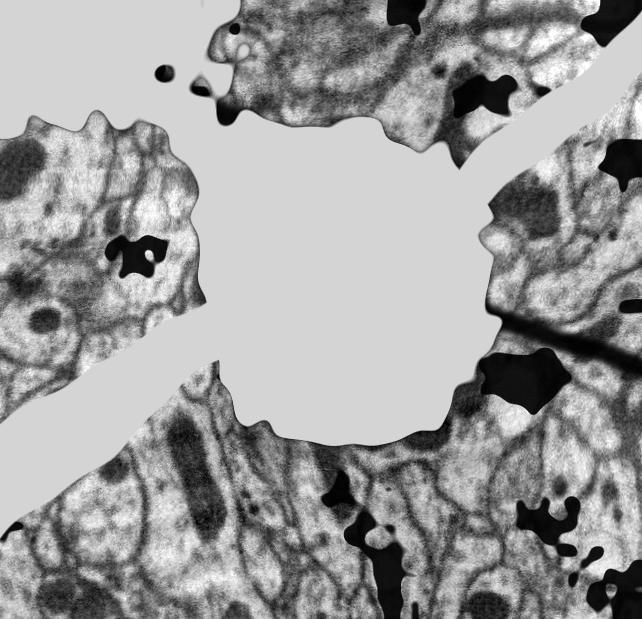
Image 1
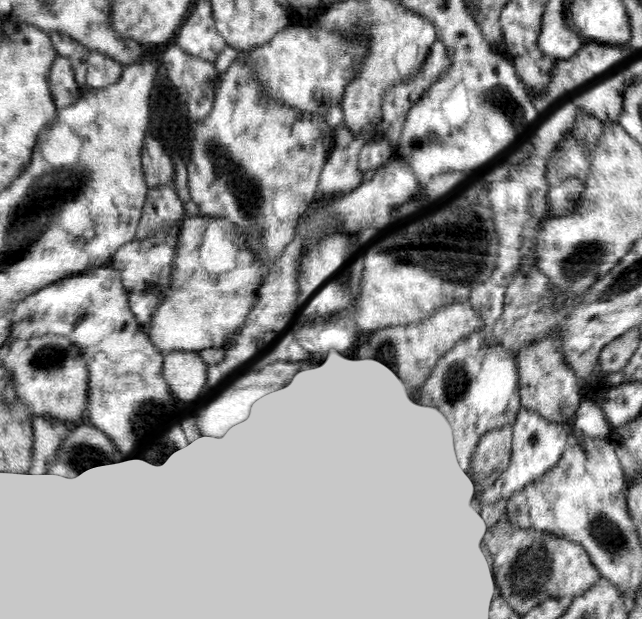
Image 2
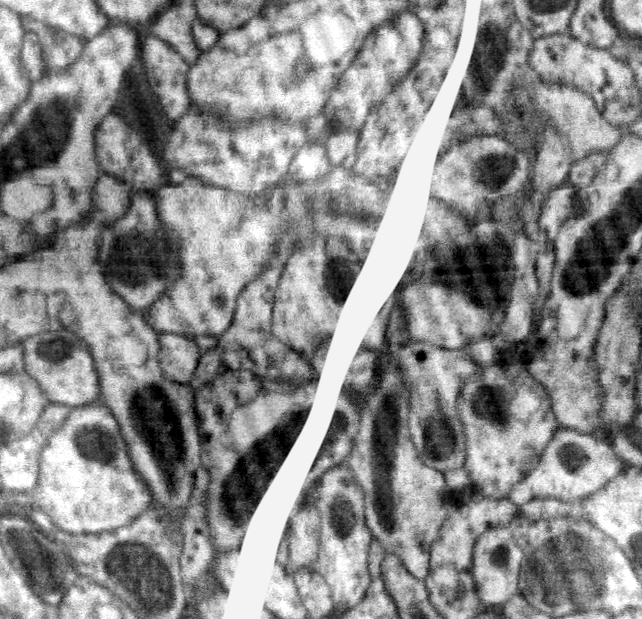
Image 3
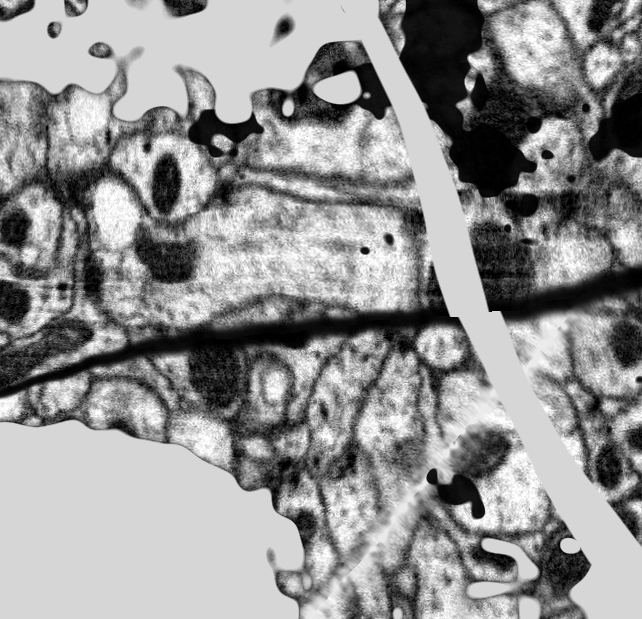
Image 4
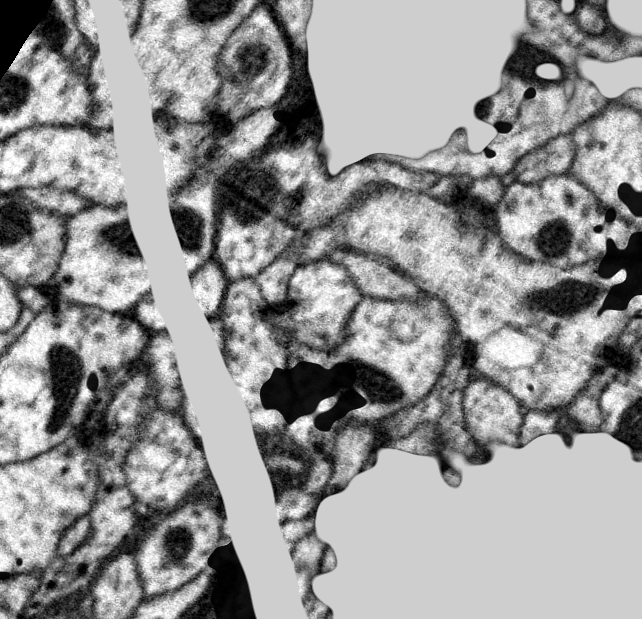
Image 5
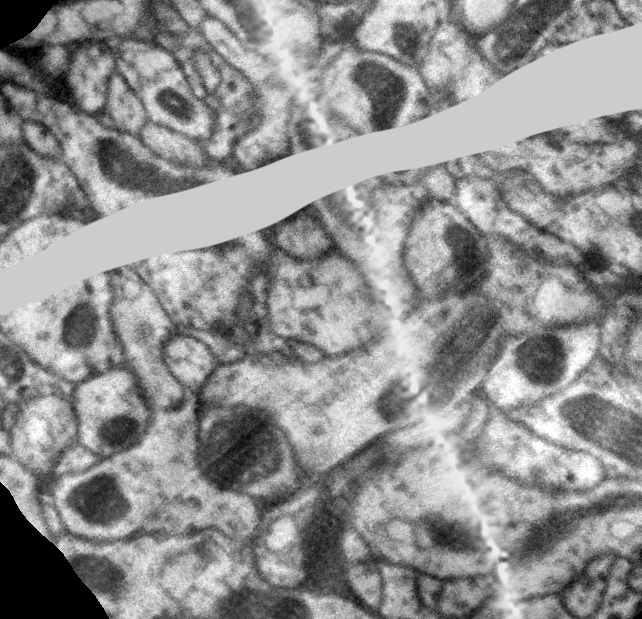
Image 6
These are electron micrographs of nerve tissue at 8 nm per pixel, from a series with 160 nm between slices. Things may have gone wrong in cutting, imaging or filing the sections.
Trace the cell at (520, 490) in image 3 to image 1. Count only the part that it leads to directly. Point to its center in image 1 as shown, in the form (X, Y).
(566, 466)

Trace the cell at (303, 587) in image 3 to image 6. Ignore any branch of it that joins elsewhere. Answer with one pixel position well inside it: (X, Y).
(128, 112)

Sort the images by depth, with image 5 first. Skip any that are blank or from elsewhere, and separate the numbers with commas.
5, 4, 6, 3, 2, 1

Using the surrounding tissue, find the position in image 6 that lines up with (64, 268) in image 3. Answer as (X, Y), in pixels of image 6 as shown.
(163, 492)

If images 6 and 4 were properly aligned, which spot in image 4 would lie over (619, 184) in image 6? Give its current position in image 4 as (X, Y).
(8, 283)

